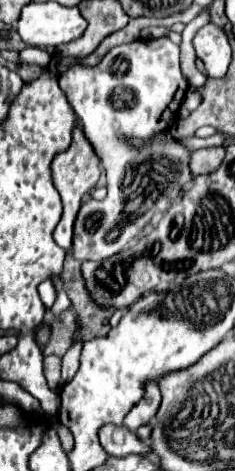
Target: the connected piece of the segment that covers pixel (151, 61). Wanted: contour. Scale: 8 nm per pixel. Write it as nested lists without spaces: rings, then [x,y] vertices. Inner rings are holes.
[[[146,39],[118,45],[108,51],[108,55],[96,67],[74,65],[70,71],[58,77],[60,89],[68,97],[74,113],[78,115],[84,135],[92,143],[96,155],[102,161],[106,179],[110,179],[110,189],[102,201],[86,201],[74,223],[74,257],[78,261],[104,261],[124,249],[124,245],[134,239],[160,211],[164,213],[176,197],[182,195],[182,187],[194,177],[188,171],[188,155],[192,153],[180,141],[172,139],[168,143],[154,141],[152,137],[166,133],[178,119],[180,103],[186,95],[188,81],[180,71],[180,49],[168,39]],[[128,139],[144,141],[142,147],[132,147]]]

